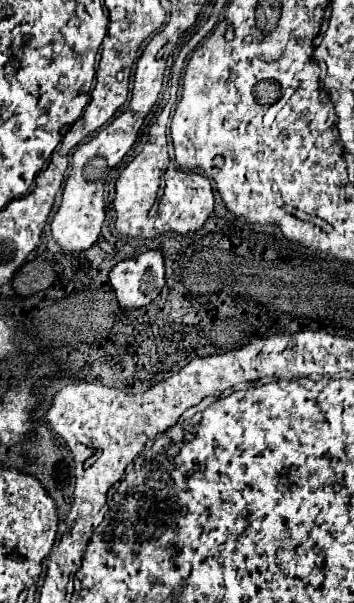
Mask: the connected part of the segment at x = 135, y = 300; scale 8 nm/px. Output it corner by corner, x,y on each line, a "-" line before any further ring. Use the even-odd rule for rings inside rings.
161,249
145,251
135,259
119,261
111,273
109,281
115,289
117,301
123,309
143,307
151,303
163,289
163,253

